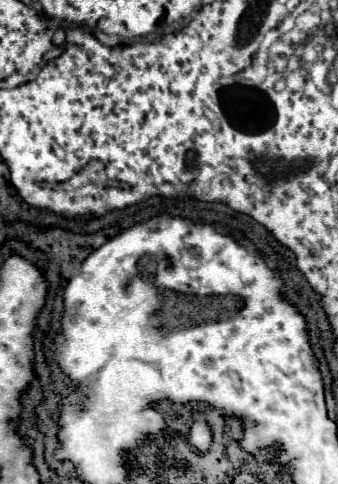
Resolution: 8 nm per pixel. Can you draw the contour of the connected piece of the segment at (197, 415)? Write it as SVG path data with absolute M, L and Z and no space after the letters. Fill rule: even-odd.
M193 409L193 425L187 433L187 443L199 453L207 453L211 447L211 441L213 437L211 437L211 427L207 425L207 419L199 409Z

